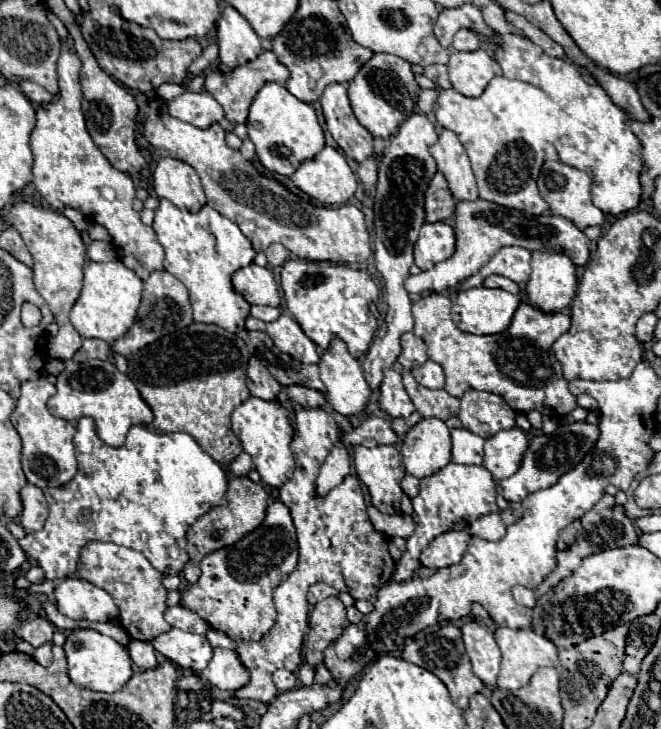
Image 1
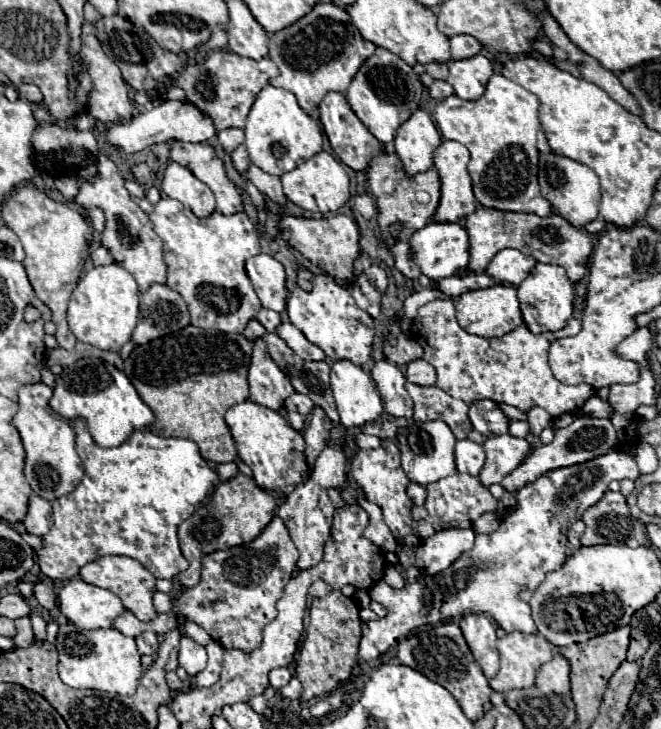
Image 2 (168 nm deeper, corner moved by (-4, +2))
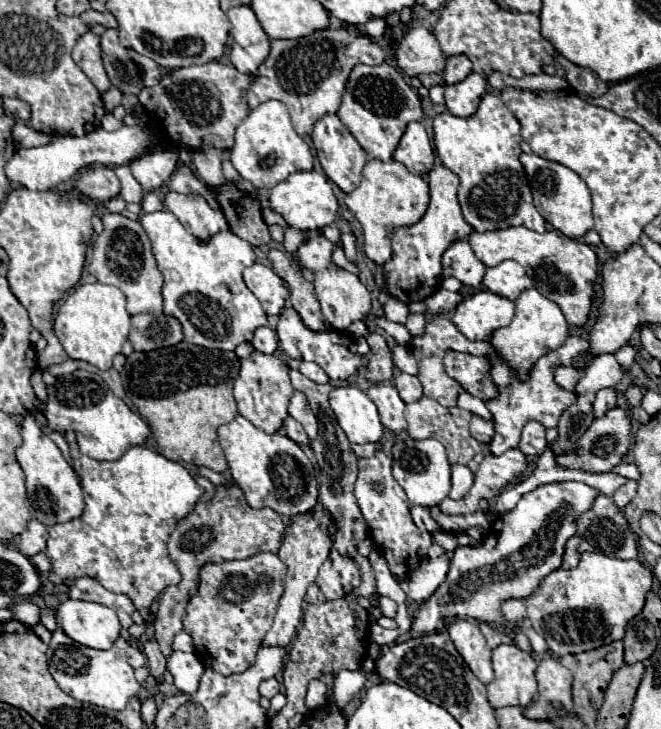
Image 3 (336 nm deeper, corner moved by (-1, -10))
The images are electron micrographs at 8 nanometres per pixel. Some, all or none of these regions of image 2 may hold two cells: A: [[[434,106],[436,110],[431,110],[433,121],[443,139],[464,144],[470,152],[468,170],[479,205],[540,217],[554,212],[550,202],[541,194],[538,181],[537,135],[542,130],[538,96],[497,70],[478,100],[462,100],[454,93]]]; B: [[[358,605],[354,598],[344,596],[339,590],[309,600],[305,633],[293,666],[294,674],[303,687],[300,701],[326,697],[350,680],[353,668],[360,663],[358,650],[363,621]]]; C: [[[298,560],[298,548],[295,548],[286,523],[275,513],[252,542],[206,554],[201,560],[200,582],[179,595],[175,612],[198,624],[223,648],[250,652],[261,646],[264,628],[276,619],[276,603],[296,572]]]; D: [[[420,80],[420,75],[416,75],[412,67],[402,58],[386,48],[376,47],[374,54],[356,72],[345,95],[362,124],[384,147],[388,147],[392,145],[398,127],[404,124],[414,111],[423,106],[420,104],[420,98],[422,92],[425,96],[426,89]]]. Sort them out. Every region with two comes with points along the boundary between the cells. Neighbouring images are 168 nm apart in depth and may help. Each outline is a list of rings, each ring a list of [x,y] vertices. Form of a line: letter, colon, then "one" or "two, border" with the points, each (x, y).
A: one
B: one
C: one
D: one

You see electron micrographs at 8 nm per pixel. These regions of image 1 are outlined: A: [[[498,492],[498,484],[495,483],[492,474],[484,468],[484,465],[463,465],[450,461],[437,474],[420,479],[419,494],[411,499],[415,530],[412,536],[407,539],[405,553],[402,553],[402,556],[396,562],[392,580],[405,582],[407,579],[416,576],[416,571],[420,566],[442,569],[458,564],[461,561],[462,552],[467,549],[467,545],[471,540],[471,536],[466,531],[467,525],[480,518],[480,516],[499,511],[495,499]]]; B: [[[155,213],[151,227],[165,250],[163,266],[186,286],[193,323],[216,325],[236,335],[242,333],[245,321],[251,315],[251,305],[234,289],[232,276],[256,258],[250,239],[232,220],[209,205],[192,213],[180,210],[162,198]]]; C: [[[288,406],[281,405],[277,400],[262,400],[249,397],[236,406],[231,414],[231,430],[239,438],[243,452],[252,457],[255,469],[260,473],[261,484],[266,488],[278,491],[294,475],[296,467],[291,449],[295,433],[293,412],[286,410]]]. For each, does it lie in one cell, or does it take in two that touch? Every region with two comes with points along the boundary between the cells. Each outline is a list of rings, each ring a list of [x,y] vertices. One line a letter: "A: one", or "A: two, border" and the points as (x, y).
A: two, border (465, 530), (450, 529), (439, 533), (419, 554), (418, 560), (421, 565)
B: one
C: one

